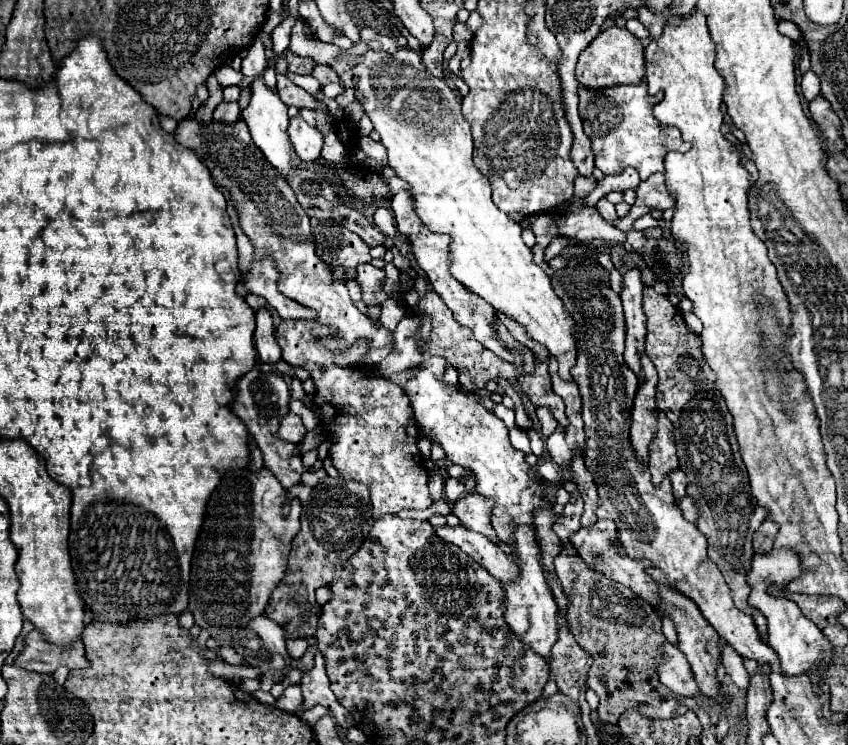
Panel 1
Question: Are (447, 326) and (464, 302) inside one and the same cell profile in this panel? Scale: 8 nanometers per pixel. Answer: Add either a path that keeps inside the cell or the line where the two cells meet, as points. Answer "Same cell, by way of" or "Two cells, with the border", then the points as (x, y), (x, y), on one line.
Two cells, with the border (430, 288), (442, 298), (442, 301), (453, 313), (455, 320), (462, 324), (462, 327), (470, 328), (476, 341), (483, 345)

